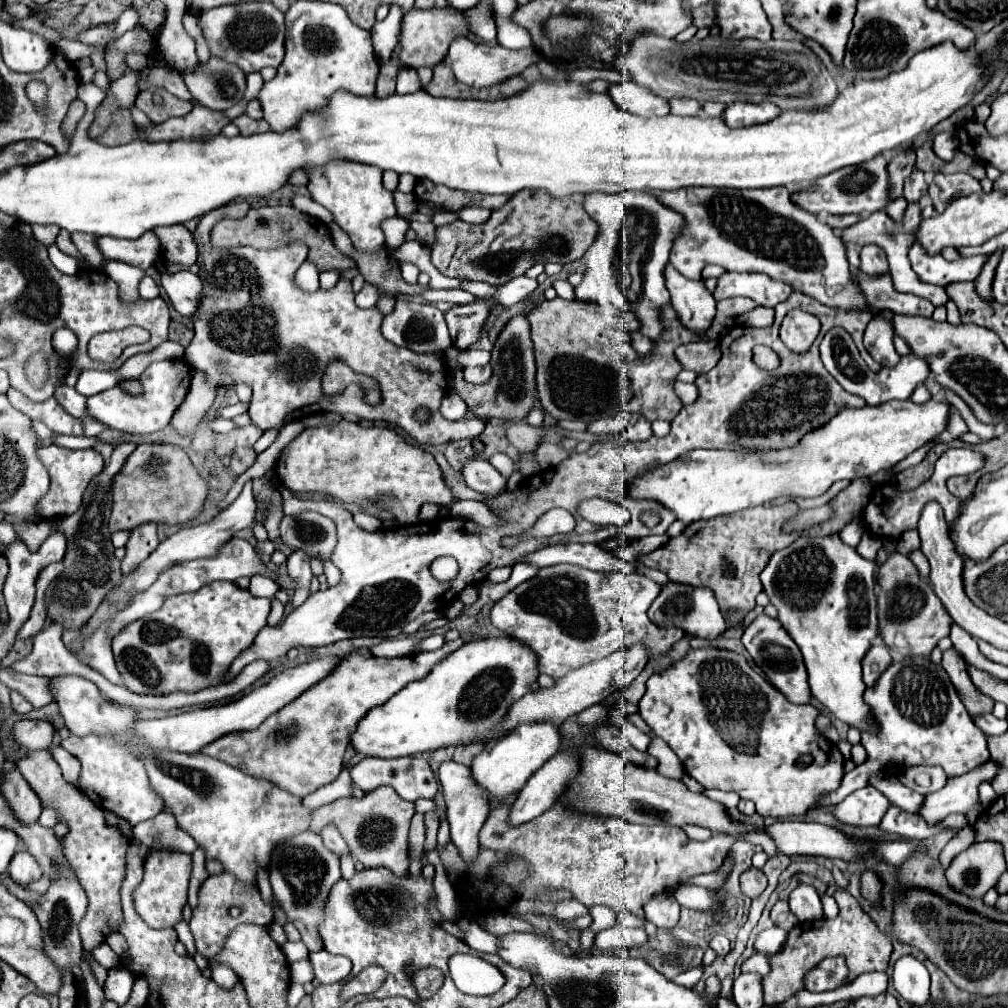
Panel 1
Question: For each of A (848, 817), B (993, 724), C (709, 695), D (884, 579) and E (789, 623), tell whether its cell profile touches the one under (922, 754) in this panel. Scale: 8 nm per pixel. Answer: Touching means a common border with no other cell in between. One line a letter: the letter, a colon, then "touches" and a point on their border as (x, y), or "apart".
A: touches (850, 793)
B: touches (978, 727)
C: touches (828, 791)
D: touches (914, 655)
E: touches (873, 713)

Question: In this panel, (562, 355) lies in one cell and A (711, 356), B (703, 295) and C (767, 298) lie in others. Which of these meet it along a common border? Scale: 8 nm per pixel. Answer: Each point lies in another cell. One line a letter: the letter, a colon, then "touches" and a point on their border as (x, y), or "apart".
A: touches (689, 342)
B: touches (690, 328)
C: touches (739, 296)

